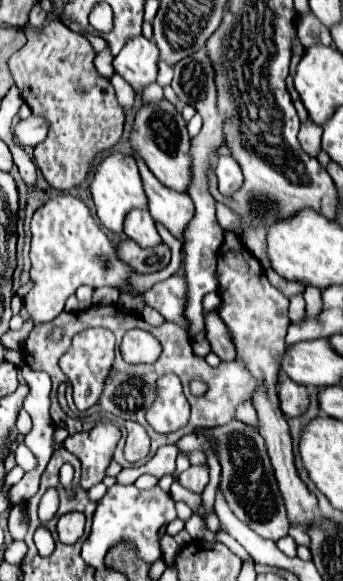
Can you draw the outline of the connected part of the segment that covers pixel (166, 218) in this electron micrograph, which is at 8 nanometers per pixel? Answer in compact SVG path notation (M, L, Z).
M134 154L134 158L136 158L138 168L140 168L144 192L148 198L148 210L150 210L154 222L168 228L170 234L182 242L182 232L184 232L186 224L194 218L194 202L190 200L188 194L166 188L148 170L148 166L144 164L144 160L140 156Z

